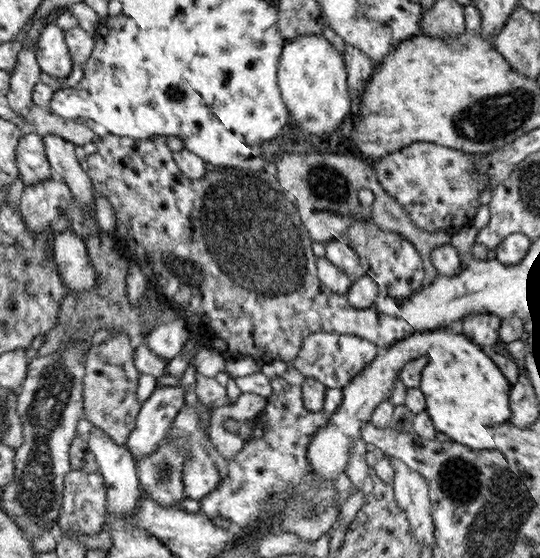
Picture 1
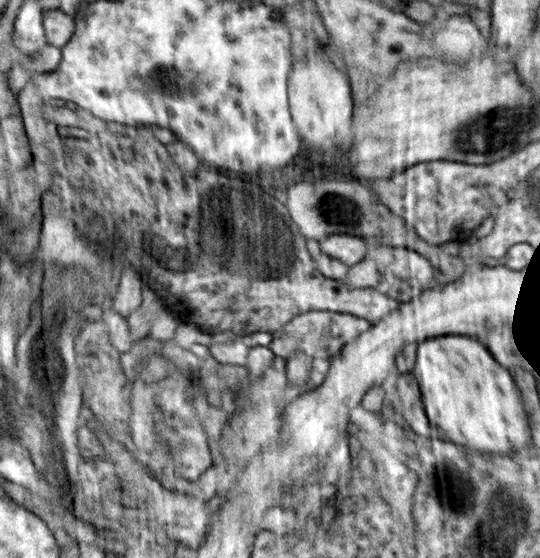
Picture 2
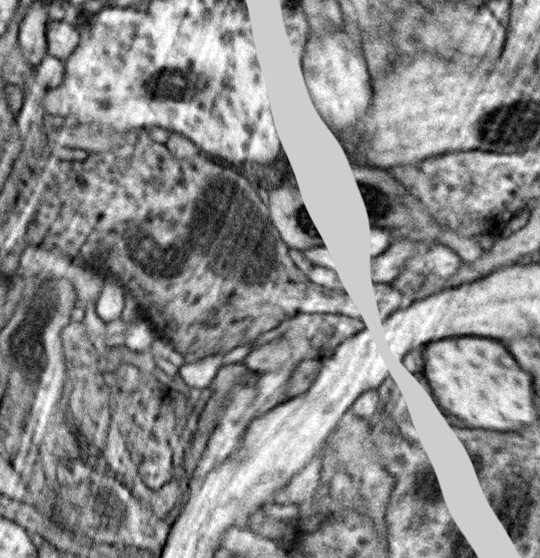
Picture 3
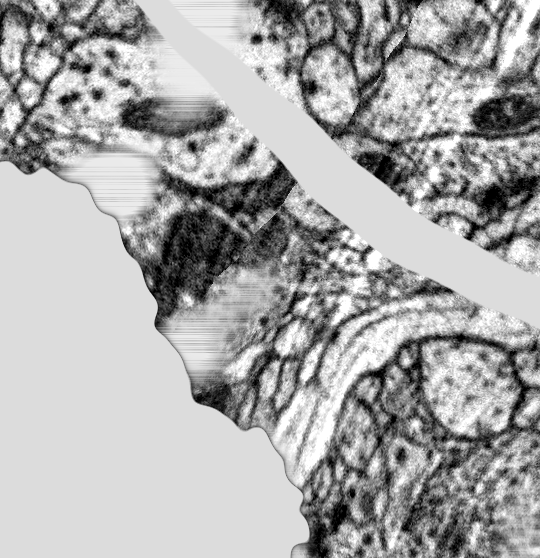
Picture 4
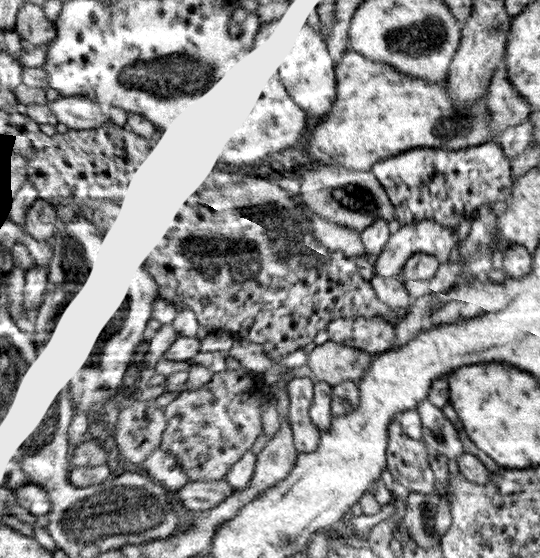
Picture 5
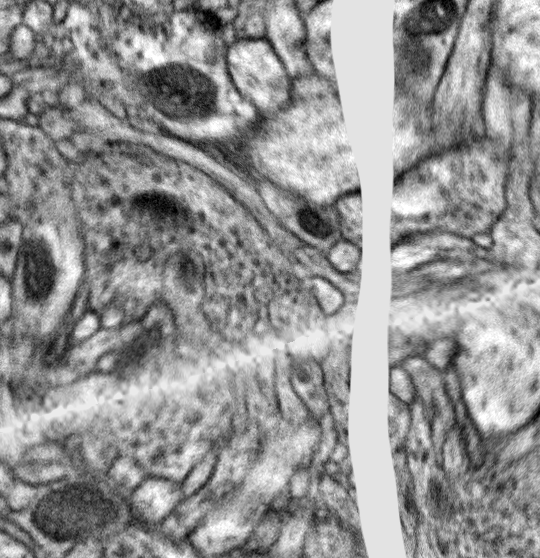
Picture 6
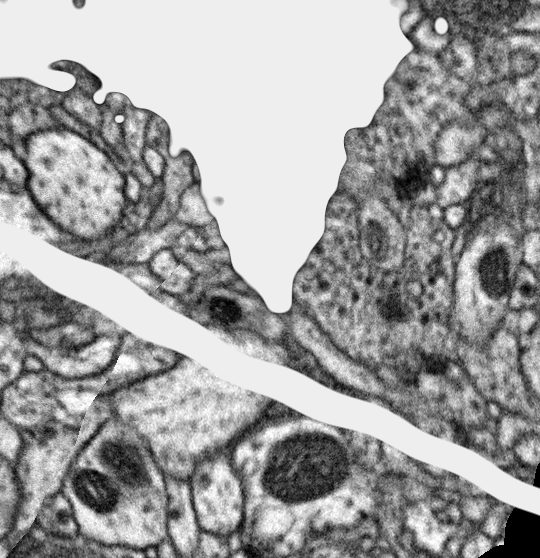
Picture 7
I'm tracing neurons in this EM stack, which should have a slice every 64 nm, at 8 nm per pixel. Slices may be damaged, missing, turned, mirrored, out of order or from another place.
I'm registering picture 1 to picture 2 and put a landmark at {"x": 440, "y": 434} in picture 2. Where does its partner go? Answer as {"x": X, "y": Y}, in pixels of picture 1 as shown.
{"x": 447, "y": 436}

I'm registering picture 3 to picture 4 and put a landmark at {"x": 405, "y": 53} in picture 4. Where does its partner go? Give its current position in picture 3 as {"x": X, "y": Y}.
{"x": 398, "y": 62}

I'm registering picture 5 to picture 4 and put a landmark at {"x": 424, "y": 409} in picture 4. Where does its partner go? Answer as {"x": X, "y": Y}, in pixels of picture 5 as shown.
{"x": 467, "y": 441}

